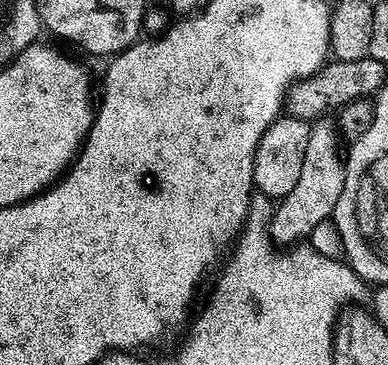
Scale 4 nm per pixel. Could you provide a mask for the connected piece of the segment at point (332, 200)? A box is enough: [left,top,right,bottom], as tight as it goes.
[269,119,345,245]

